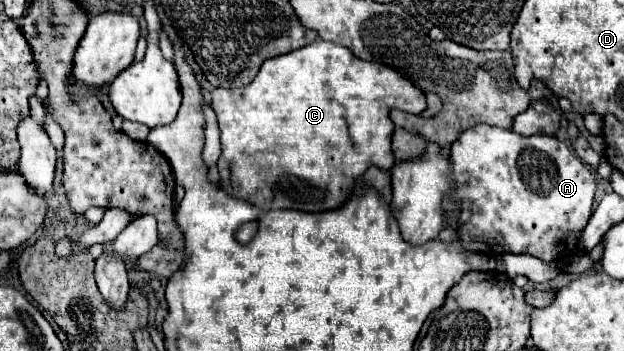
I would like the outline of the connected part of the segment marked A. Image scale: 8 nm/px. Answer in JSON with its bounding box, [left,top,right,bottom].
[438,123,596,261]

